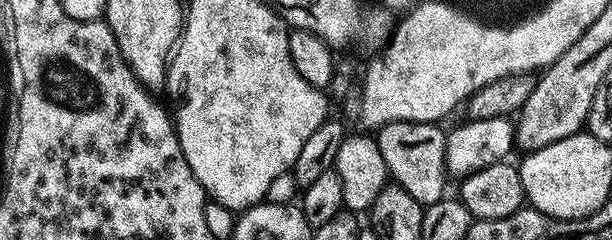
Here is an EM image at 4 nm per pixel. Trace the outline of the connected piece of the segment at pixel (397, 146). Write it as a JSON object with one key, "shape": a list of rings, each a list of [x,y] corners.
{"shape":[[[437,123],[386,124],[376,134],[378,149],[386,163],[386,171],[397,187],[404,189],[423,206],[443,199],[446,188],[446,132]]]}

